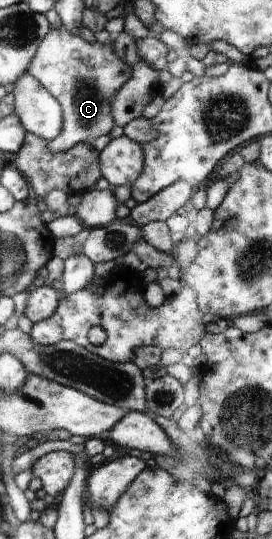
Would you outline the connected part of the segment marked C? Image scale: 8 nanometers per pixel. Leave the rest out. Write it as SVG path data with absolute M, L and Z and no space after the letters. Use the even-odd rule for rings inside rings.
M64 27L47 33L26 72L62 103L63 129L55 140L48 142L52 153L67 151L81 142L92 144L98 137L108 135L115 125L110 101L132 77L132 67L116 54L113 43L92 43Z

